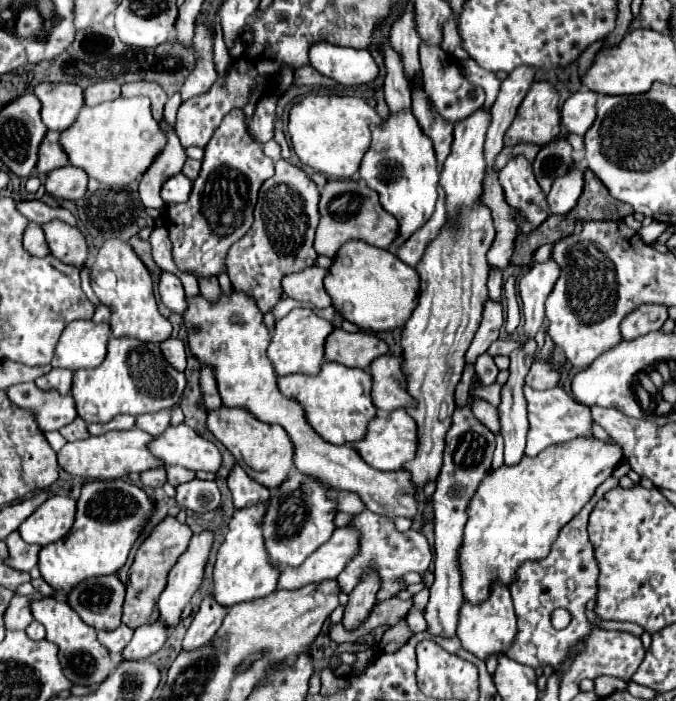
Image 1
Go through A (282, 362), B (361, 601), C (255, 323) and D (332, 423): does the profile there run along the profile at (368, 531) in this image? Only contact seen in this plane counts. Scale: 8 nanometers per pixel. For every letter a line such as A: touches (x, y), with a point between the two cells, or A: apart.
A: apart
B: touches (378, 579)
C: touches (379, 514)
D: apart

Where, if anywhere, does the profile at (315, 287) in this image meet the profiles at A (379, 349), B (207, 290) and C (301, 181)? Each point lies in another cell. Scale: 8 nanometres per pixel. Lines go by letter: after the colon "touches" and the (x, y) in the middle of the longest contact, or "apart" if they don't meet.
A: apart
B: apart
C: touches (292, 273)

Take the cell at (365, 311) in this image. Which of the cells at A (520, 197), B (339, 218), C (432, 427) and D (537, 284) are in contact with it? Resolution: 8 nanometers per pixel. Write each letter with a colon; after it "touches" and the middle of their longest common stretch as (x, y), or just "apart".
A: apart
B: touches (362, 241)
C: touches (417, 297)
D: apart

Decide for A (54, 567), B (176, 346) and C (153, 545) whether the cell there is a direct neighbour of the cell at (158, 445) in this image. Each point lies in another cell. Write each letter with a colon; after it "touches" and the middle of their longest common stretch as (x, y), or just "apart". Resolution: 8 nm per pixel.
A: apart
B: apart
C: apart

